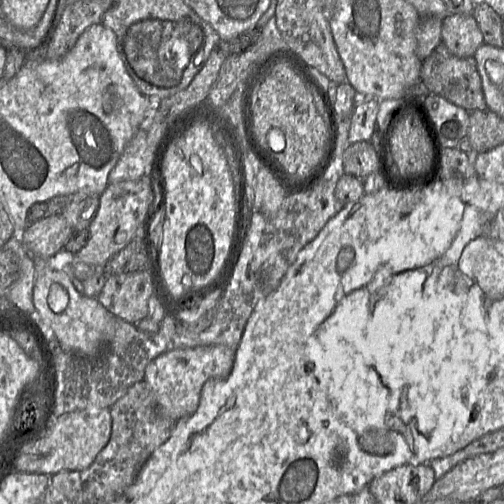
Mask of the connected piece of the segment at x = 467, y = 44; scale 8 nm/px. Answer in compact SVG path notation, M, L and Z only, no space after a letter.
M452 13L442 20L441 42L457 57L473 57L484 43L473 15Z

